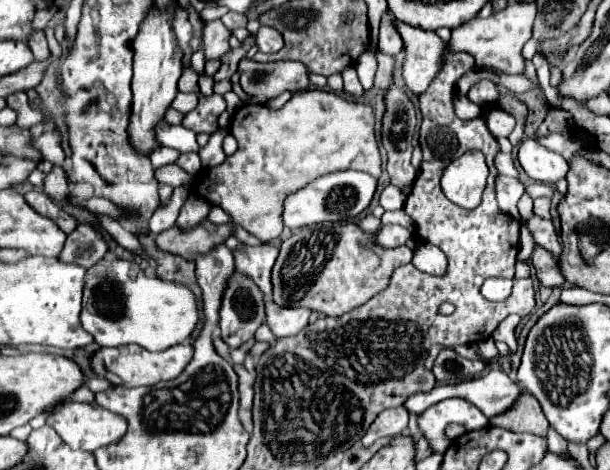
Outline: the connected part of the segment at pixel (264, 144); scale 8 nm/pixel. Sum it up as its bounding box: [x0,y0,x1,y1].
[196,91,382,241]

